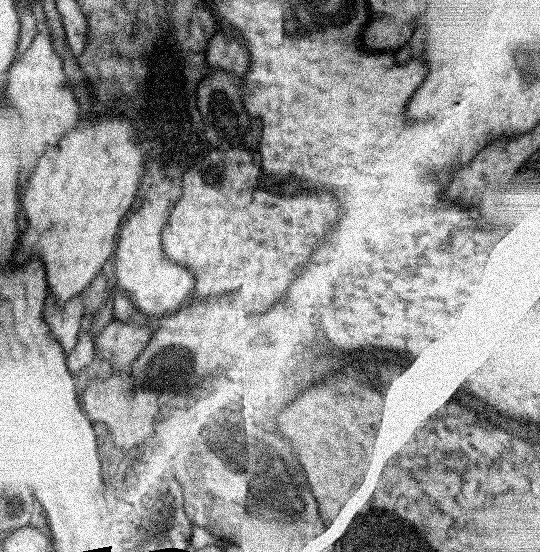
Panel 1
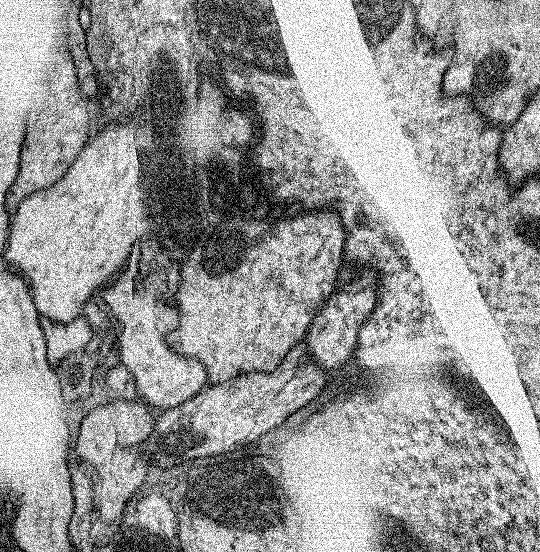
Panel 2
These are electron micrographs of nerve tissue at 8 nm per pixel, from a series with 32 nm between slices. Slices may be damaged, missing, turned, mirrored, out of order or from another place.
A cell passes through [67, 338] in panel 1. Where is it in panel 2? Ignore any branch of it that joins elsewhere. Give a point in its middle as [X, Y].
[62, 340]

